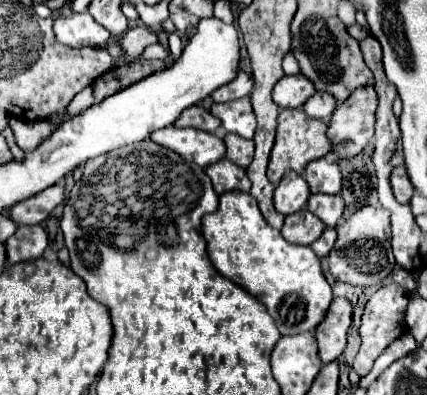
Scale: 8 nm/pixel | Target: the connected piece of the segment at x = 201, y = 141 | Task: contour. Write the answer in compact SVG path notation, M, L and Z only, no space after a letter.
M174 125L158 129L150 135L150 139L158 145L164 145L178 155L182 155L188 163L196 163L200 167L208 167L226 155L224 139L198 129L178 129Z

